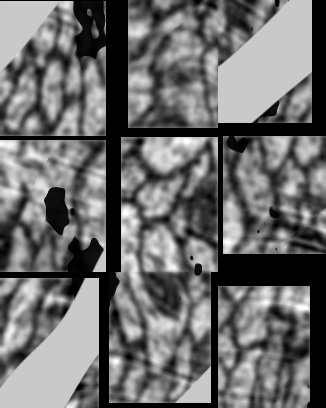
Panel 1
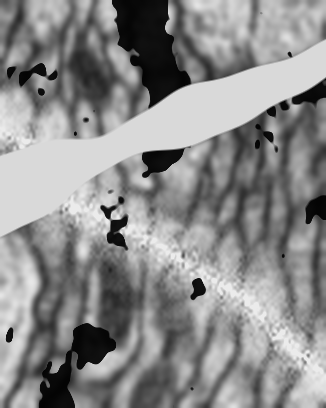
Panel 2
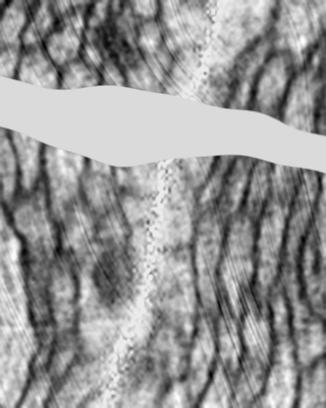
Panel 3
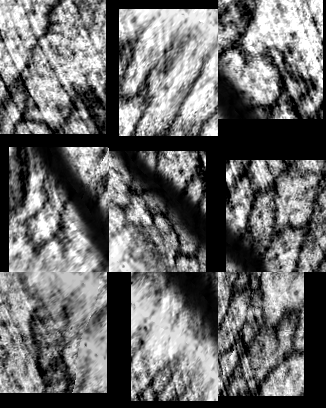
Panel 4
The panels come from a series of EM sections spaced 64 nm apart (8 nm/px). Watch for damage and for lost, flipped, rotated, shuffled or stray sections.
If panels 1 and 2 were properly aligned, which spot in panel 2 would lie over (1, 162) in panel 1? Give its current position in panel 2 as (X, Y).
(235, 31)

